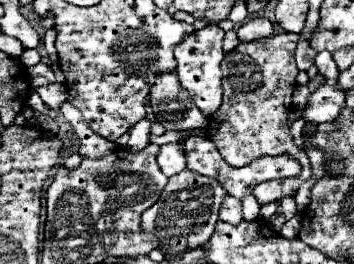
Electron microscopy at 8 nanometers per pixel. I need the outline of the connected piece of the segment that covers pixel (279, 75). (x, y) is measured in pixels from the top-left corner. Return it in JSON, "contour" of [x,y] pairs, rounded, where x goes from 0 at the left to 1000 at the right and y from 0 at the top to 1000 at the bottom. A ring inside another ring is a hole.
{"contour":[[[791,121],[723,159],[672,167],[655,197],[644,197],[627,227],[633,379],[627,402],[588,455],[588,500],[582,500],[588,523],[599,523],[627,598],[661,636],[684,636],[689,621],[706,621],[734,591],[785,591],[785,583],[814,583],[853,621],[859,652],[847,652],[847,667],[836,674],[757,682],[729,697],[712,720],[712,742],[729,758],[734,780],[780,765],[797,742],[825,742],[842,720],[842,705],[881,667],[870,591],[859,568],[836,561],[814,477],[825,348],[836,333],[836,280],[842,280],[831,235],[836,167],[842,167],[842,129]]]}

